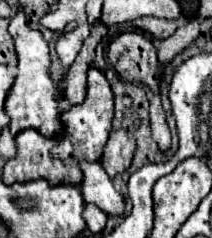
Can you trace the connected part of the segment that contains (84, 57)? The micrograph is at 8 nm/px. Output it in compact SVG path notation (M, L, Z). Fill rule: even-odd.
M91 34L89 38L85 38L81 52L77 54L71 68L67 70L65 98L71 104L81 104L85 100L85 96L87 96L87 70L89 70L93 58L95 58L95 46L97 46L97 40Z

